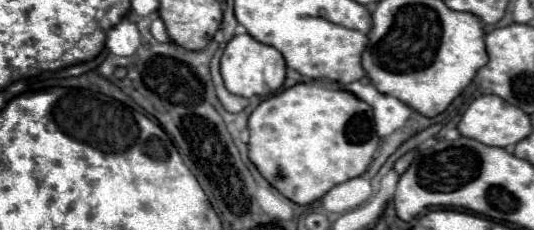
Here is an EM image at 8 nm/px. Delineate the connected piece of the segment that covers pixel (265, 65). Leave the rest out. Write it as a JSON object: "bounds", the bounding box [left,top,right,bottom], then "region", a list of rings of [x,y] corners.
{"bounds":[221,34,287,98],"region":[[[249,34],[233,36],[221,56],[221,76],[225,80],[227,90],[237,96],[243,96],[243,98],[273,94],[275,90],[279,90],[283,86],[285,70],[287,70],[287,64],[283,60],[283,54],[279,50],[275,50],[273,46],[257,42]]]}

